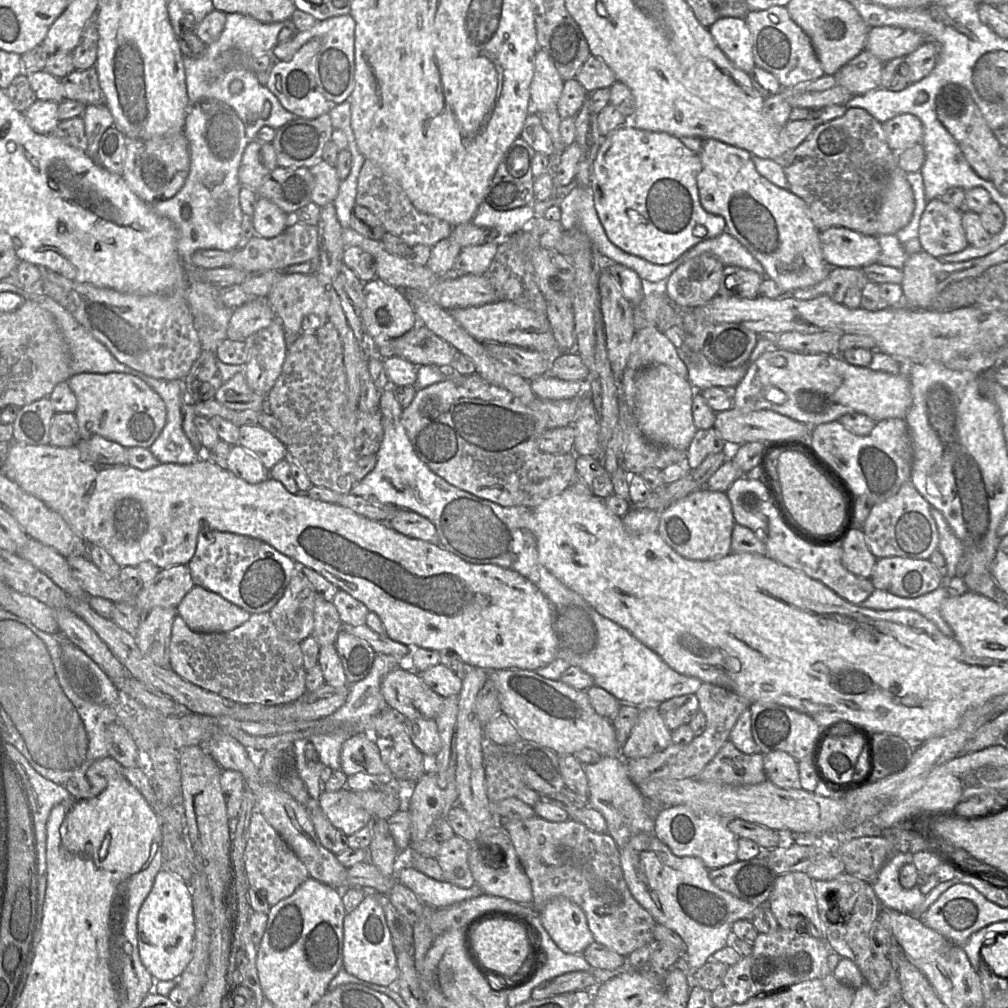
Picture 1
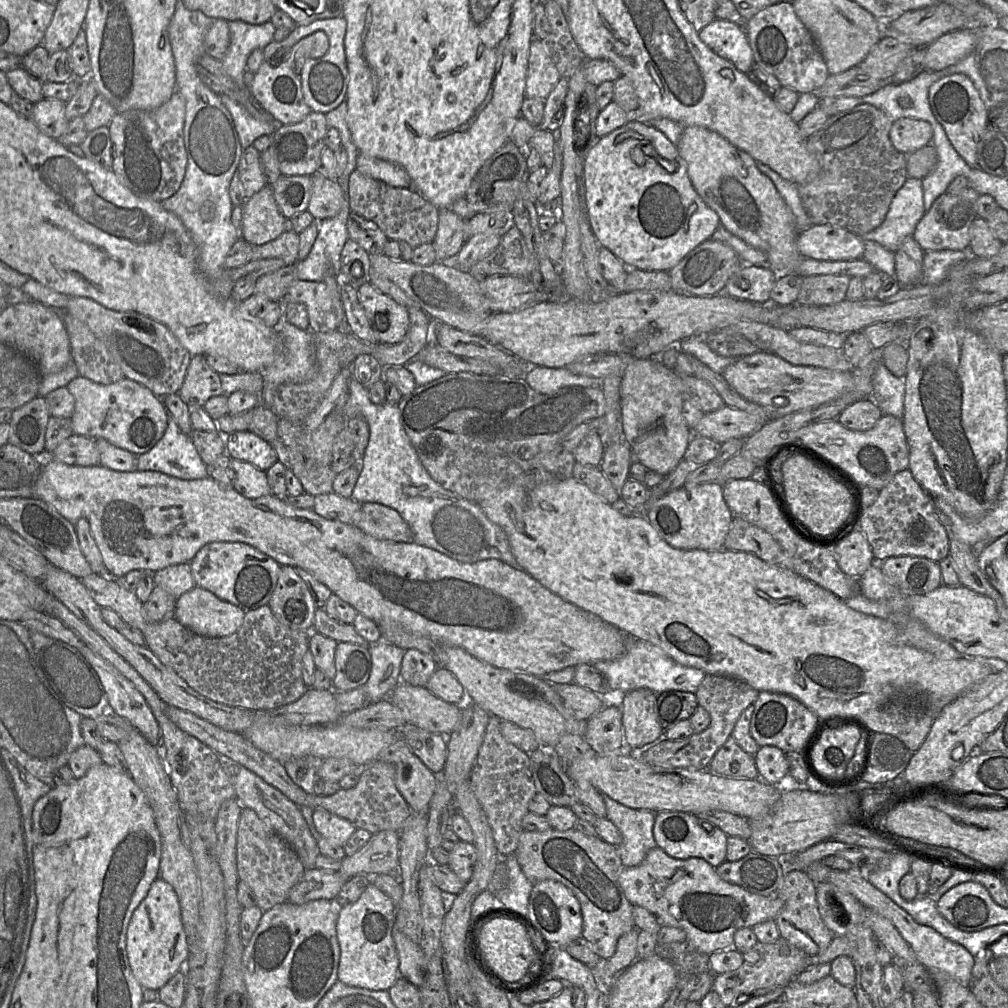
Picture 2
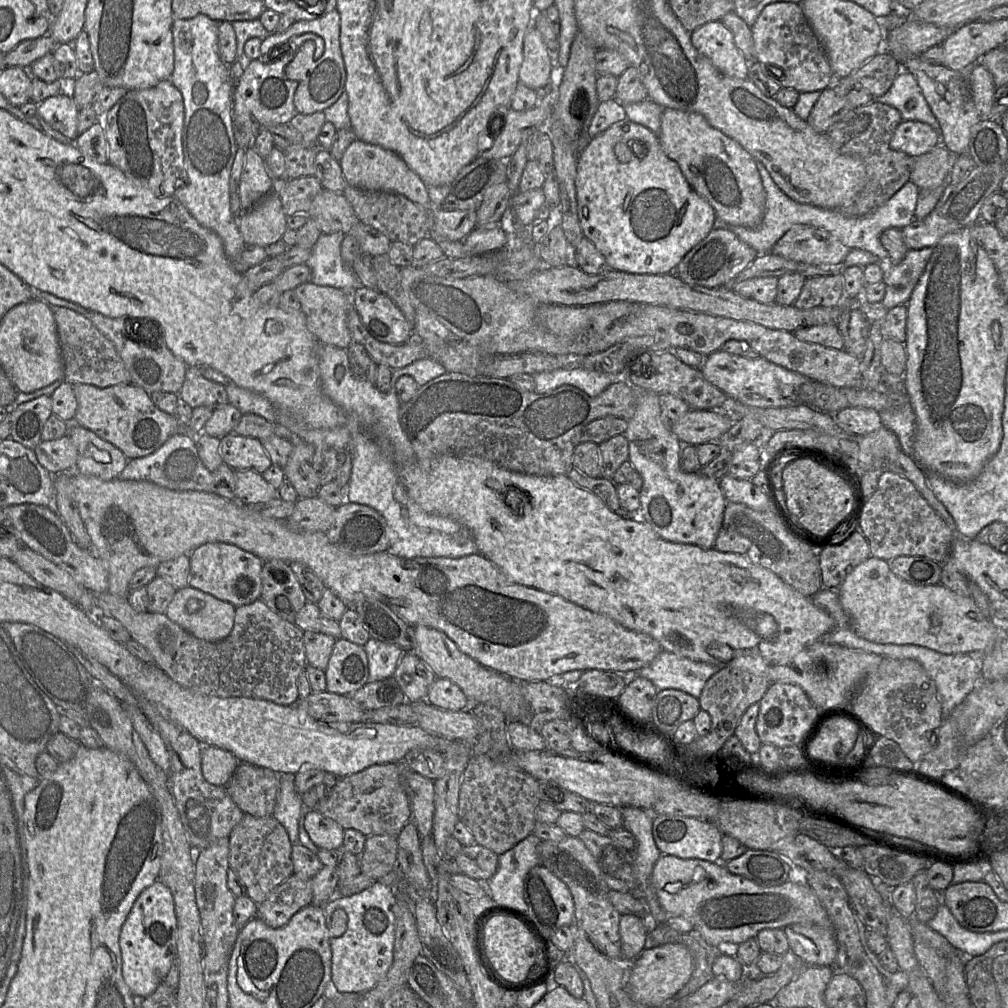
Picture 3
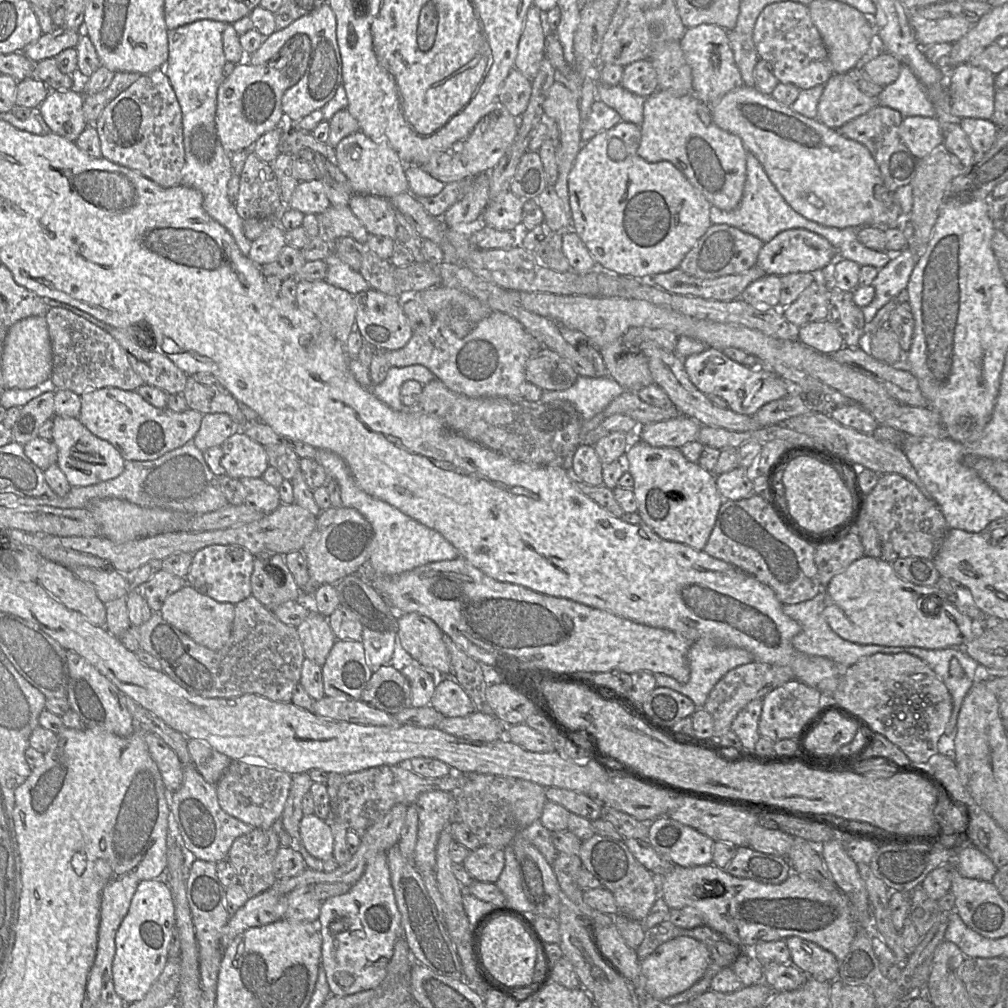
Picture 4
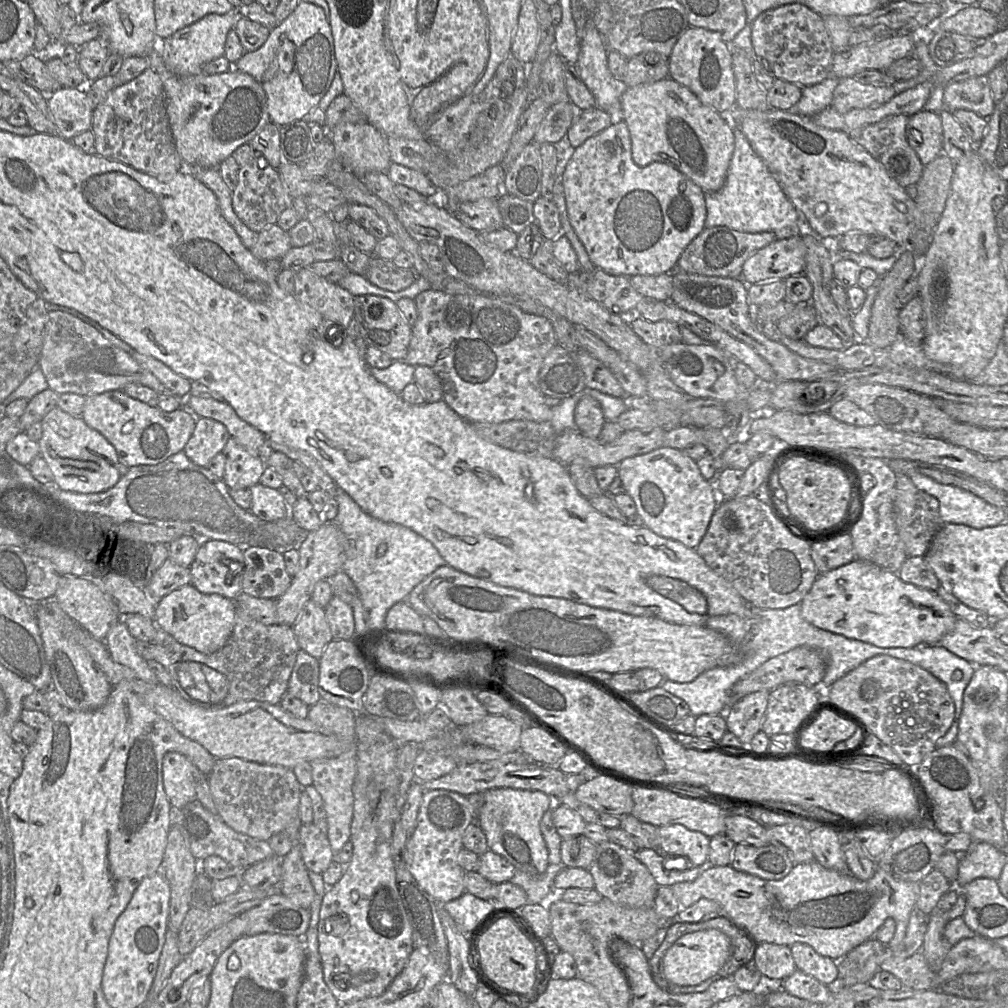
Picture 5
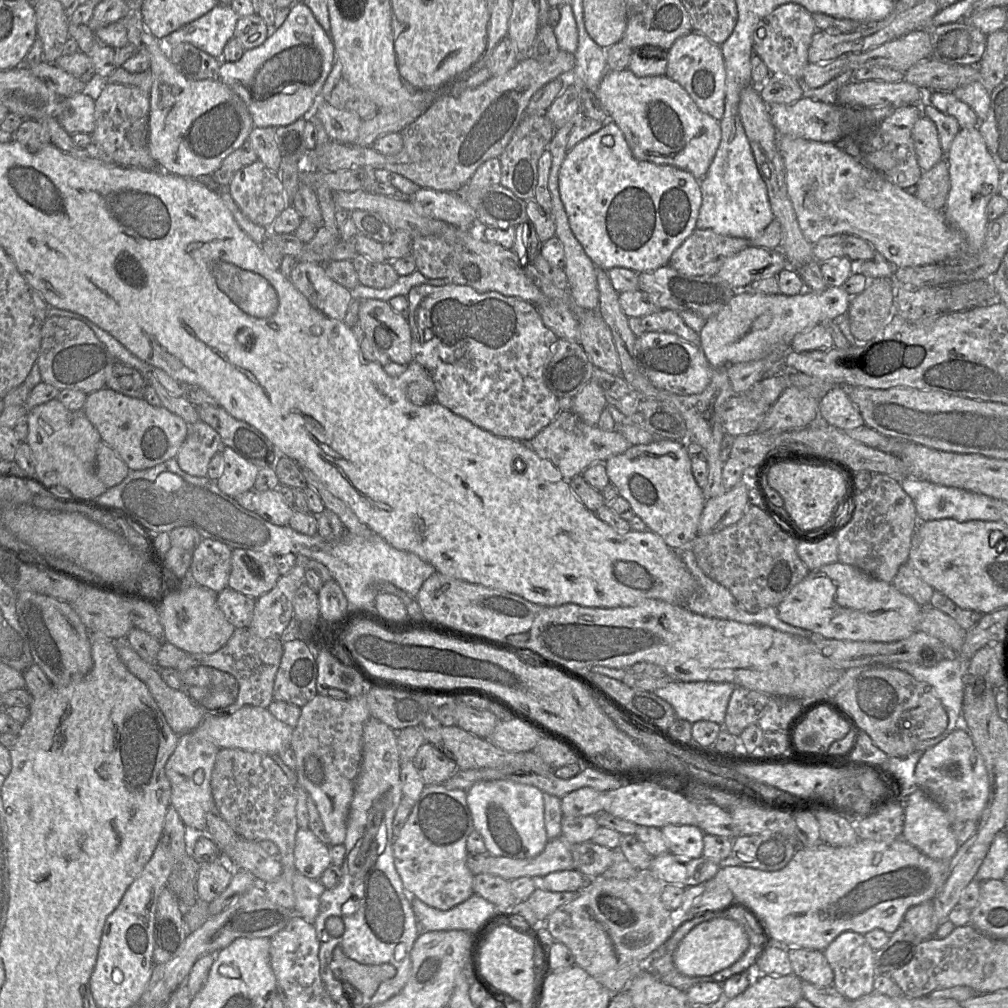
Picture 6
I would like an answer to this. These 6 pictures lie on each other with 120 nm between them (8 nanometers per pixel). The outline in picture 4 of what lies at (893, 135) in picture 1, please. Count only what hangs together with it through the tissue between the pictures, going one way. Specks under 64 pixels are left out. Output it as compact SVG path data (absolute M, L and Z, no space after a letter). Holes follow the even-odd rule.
M906 117L898 132L901 141L918 160L930 155L943 144L943 125L936 117Z

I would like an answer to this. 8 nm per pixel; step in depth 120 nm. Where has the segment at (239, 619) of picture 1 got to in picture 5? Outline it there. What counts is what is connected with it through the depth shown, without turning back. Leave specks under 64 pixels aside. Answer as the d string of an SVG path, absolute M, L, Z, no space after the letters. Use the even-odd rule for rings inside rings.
M191 583L165 595L155 605L156 626L179 643L204 654L214 653L226 644L234 629L235 620L234 600L219 594L201 593Z

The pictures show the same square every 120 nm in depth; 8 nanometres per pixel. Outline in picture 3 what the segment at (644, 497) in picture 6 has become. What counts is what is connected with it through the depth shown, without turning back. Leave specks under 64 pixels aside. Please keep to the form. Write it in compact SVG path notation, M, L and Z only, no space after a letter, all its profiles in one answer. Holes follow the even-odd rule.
M636 390L636 411L628 420L623 435L629 446L628 461L643 479L640 509L644 523L649 524L666 541L711 549L721 529L727 502L719 480L704 476L699 471L686 473L680 469L680 451L683 445L689 444L682 444L671 431L671 422L661 410L658 395Z

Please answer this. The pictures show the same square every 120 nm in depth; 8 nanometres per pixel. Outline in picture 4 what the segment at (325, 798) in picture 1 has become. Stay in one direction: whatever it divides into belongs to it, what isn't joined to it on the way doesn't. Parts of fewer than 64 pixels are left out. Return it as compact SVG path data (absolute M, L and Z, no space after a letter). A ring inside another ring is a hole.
M314 813L305 815L300 822L300 839L313 857L324 861L333 856L334 836L330 821L322 820Z

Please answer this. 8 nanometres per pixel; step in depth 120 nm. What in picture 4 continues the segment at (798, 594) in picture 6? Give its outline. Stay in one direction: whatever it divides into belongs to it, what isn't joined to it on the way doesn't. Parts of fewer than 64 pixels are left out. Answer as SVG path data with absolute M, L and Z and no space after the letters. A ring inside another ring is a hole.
M863 556L857 559L831 579L824 587L824 593L824 618L836 634L853 643L924 649L963 648L980 633L980 628L984 628L962 614L936 585L920 586L905 581L896 574L892 563L881 558Z

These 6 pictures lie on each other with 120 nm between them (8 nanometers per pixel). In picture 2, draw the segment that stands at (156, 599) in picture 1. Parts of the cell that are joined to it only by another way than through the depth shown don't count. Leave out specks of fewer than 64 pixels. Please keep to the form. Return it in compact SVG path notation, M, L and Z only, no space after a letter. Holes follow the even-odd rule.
M190 563L172 565L153 574L155 586L178 599L195 587Z

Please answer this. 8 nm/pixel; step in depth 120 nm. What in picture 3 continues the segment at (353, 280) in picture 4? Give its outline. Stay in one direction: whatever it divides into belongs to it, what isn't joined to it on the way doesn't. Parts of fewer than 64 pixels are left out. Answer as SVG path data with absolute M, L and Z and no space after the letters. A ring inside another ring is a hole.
M321 233L305 264L310 268L310 282L352 292L361 285L353 269L344 265L341 258L341 243L346 234Z

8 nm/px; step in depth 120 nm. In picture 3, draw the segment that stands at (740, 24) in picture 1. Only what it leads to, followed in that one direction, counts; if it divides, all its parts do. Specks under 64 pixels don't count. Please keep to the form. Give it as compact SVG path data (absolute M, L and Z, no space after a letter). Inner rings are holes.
M709 21L690 33L691 43L721 73L748 79L749 63L734 43L732 32L722 21Z

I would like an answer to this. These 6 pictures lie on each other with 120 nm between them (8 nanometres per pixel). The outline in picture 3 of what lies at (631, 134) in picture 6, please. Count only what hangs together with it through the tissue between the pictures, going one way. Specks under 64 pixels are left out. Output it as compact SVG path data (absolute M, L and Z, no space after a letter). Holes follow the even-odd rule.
M665 108L657 134L665 154L679 165L691 188L714 209L724 222L757 227L764 216L766 195L755 159L735 140L713 128L696 112Z

